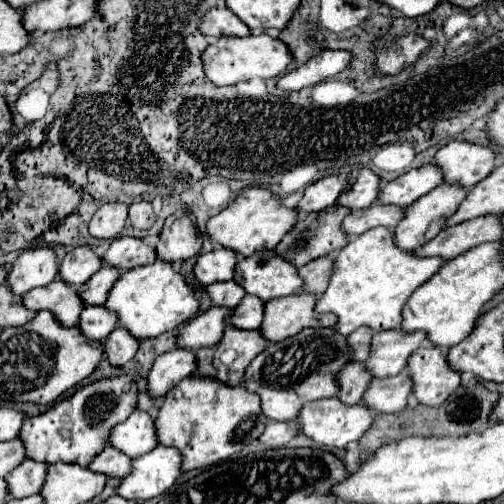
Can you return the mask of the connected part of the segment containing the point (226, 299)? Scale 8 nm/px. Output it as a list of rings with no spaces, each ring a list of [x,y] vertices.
[[[234,280],[210,284],[206,286],[206,292],[212,300],[212,306],[224,306],[224,308],[234,308],[246,294],[238,284],[234,284]]]

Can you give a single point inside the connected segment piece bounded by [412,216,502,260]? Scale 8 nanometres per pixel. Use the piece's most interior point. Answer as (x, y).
(451, 242)

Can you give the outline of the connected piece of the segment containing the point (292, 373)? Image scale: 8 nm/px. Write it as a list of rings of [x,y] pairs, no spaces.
[[[306,328],[288,340],[268,342],[246,368],[242,386],[260,396],[264,416],[276,422],[290,422],[298,418],[304,402],[332,398],[338,394],[334,374],[348,362],[350,348],[346,344],[346,336],[334,332],[334,328]]]

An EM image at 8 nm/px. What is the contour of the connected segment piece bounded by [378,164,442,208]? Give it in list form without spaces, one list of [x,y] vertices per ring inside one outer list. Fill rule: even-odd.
[[[428,164],[416,170],[410,170],[402,176],[398,176],[396,180],[388,182],[378,196],[378,202],[382,204],[394,204],[400,208],[410,206],[412,202],[416,202],[420,196],[428,194],[430,190],[434,190],[438,184],[442,182],[442,172],[440,168]]]

